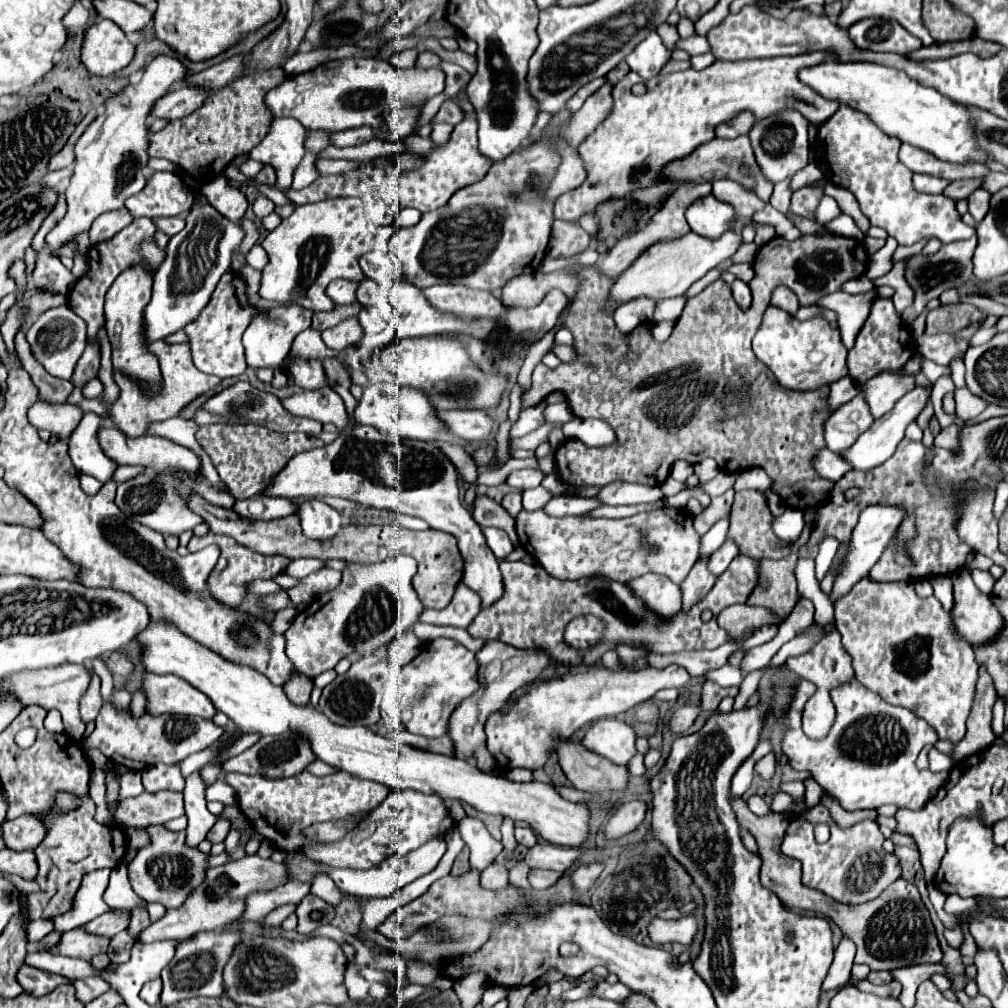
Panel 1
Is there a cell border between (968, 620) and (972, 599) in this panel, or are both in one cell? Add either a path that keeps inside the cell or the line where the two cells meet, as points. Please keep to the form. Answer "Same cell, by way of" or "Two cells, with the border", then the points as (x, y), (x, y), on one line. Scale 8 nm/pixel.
Same cell, by way of (968, 609)

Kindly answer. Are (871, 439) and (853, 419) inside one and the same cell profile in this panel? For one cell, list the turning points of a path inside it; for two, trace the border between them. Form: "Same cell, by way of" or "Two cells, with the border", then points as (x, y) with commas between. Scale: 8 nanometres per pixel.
Two cells, with the border (840, 453), (846, 451), (846, 448), (852, 447), (855, 441), (871, 427), (874, 420)

